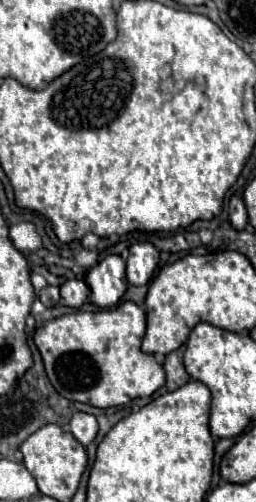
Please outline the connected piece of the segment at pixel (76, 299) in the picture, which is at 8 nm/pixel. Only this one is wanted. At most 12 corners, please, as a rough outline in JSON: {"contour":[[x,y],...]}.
{"contour":[[81,279],[61,285],[61,303],[79,309],[89,295]]}

